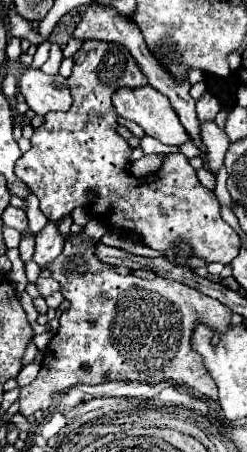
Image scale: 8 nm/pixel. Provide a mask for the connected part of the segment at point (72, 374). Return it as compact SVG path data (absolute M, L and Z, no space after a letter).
M85 231L69 235L65 239L61 255L47 265L51 277L61 285L61 293L71 303L71 307L59 317L59 331L57 335L53 335L49 349L45 351L37 379L31 385L23 387L19 393L19 413L33 415L35 411L49 409L53 393L65 393L67 389L81 383L97 385L107 381L171 381L172 386L167 387L175 387L181 393L203 393L205 397L209 397L209 401L217 399L217 385L205 373L201 355L193 353L193 347L189 347L189 339L193 335L193 325L197 319L205 321L205 325L213 325L213 329L221 333L221 329L231 323L231 311L225 309L225 305L221 305L217 299L211 299L201 291L177 281L169 281L163 277L147 281L133 275L119 275L113 271L113 267L97 259L95 245L97 243Z

